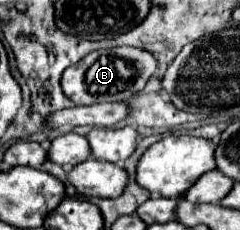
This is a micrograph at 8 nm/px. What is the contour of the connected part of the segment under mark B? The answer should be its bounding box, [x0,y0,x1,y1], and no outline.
[61,47,157,105]

